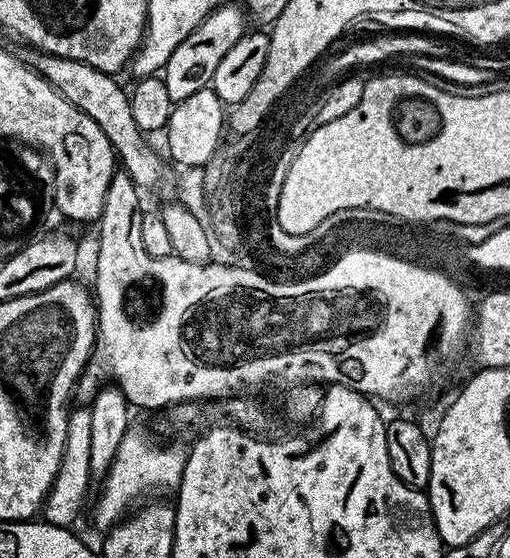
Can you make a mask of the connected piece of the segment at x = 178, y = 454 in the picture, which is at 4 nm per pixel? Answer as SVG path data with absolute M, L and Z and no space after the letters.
M129 430L120 440L108 475L99 485L100 497L92 508L93 522L101 530L107 530L120 523L141 502L163 497L160 496L163 492L175 493L182 482L187 461L188 454L183 447L180 449L176 444L155 444L142 433Z

